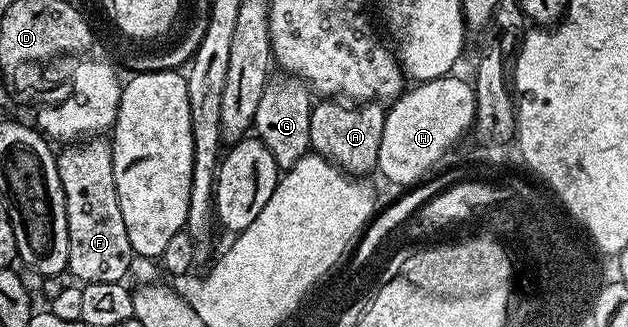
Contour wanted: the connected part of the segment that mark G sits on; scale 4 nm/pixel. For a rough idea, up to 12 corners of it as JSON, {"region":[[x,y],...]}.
{"region":[[291,74],[262,91],[255,135],[277,169],[309,155],[313,93]]}

